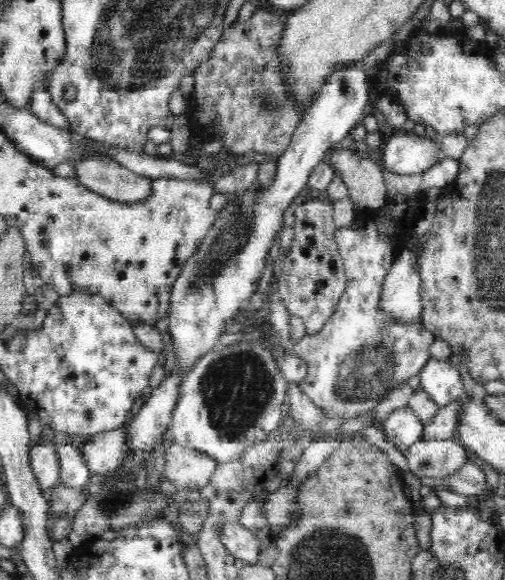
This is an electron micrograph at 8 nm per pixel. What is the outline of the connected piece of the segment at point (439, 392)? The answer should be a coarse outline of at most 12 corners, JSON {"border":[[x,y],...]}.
{"border":[[429,358],[420,388],[439,407],[464,393],[454,359]]}

